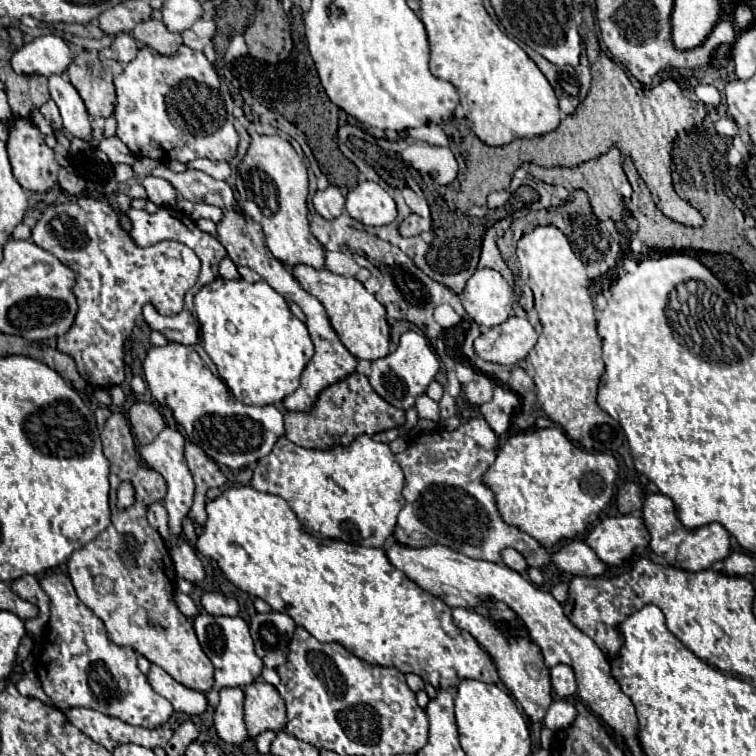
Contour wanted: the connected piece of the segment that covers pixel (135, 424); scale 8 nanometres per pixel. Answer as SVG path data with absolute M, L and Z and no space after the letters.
M136 401L128 409L128 419L130 419L130 425L132 425L134 437L138 439L140 445L152 443L154 437L166 427L158 409L152 407L150 403L144 403L144 401Z

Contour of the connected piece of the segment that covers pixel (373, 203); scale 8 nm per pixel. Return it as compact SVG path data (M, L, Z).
M364 181L348 191L346 211L364 225L388 225L396 219L394 199L374 181Z

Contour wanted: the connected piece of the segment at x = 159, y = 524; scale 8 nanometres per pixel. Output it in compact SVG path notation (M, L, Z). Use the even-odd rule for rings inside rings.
M162 503L150 505L150 509L148 509L148 521L150 521L150 525L164 537L164 541L166 541L168 547L176 543L176 541L170 537L170 533L168 533L168 515L166 515L166 509L164 509Z

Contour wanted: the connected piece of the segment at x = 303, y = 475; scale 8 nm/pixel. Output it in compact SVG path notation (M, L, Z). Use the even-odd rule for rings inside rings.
M368 435L356 437L350 445L334 445L324 451L304 449L290 443L286 437L280 437L270 455L258 461L250 485L262 493L272 493L286 499L306 533L320 539L338 539L364 547L382 547L394 533L396 517L404 507L404 473L400 465L394 461L394 455L386 443L376 443Z

